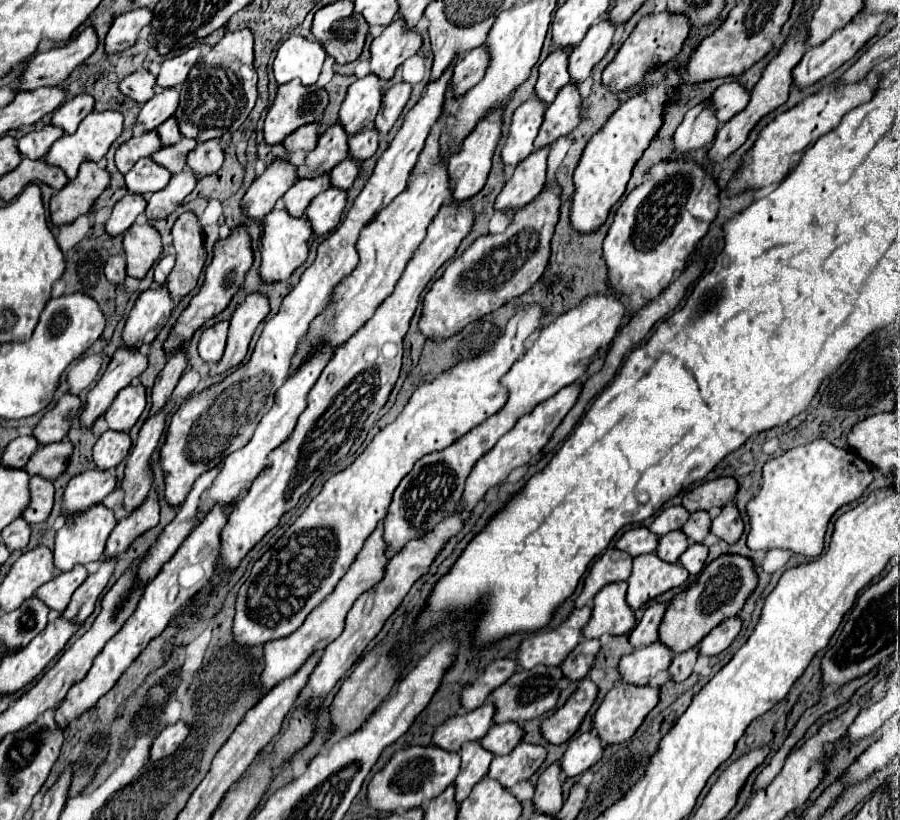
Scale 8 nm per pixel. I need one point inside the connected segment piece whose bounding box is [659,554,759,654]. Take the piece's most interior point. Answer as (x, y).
(721, 590)

